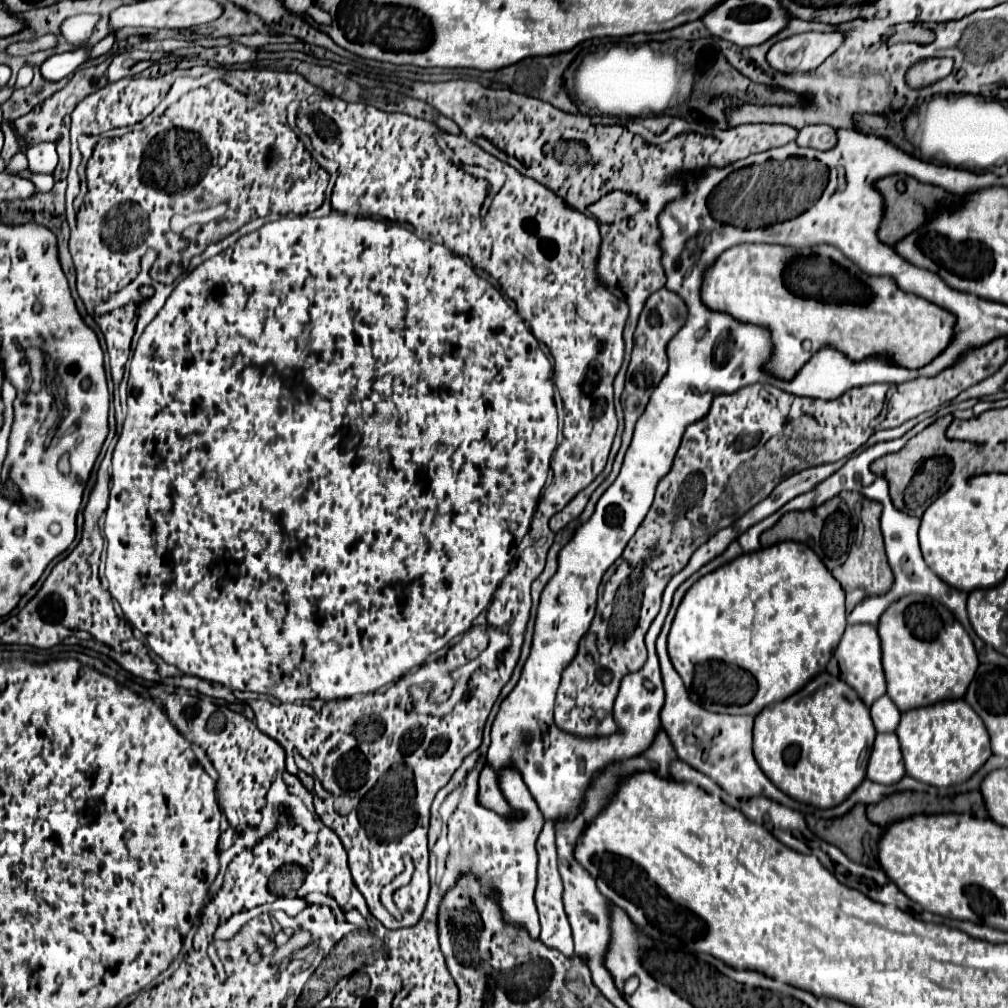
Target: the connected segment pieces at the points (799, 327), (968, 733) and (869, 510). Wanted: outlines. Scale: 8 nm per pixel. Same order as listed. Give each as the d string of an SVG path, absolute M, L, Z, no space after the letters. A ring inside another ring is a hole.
M741 243L723 251L709 271L703 273L701 301L711 311L729 313L735 321L759 325L771 331L771 357L763 371L791 381L797 371L823 347L835 347L851 361L859 363L867 357L885 357L897 367L919 369L935 359L957 333L957 319L951 311L897 287L891 277L871 277L861 273L839 249L829 245L813 245L805 249L769 245L769 243ZM811 341L811 345L803 345Z
M963 699L941 701L941 705L933 705L933 709L913 709L913 713L901 713L897 737L907 775L935 787L967 781L991 757L989 733L981 717L977 717Z
M847 493L847 501L849 501L849 509L855 513L859 511L859 521L863 523L863 541L859 547L853 547L847 555L847 561L839 567L833 569L833 577L843 585L843 591L847 595L847 613L853 611L853 607L871 595L883 595L889 591L889 587L893 585L893 573L889 569L887 557L885 557L885 547L883 547L883 537L881 537L881 529L879 529L879 517L881 517L881 503L871 501L863 495L855 495L855 493Z

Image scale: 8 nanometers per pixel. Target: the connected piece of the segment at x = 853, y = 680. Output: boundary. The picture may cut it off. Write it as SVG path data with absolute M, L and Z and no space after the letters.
M847 625L835 653L833 663L827 667L831 673L837 673L847 685L851 685L865 705L871 705L875 699L885 695L885 677L881 667L881 641L875 625Z

